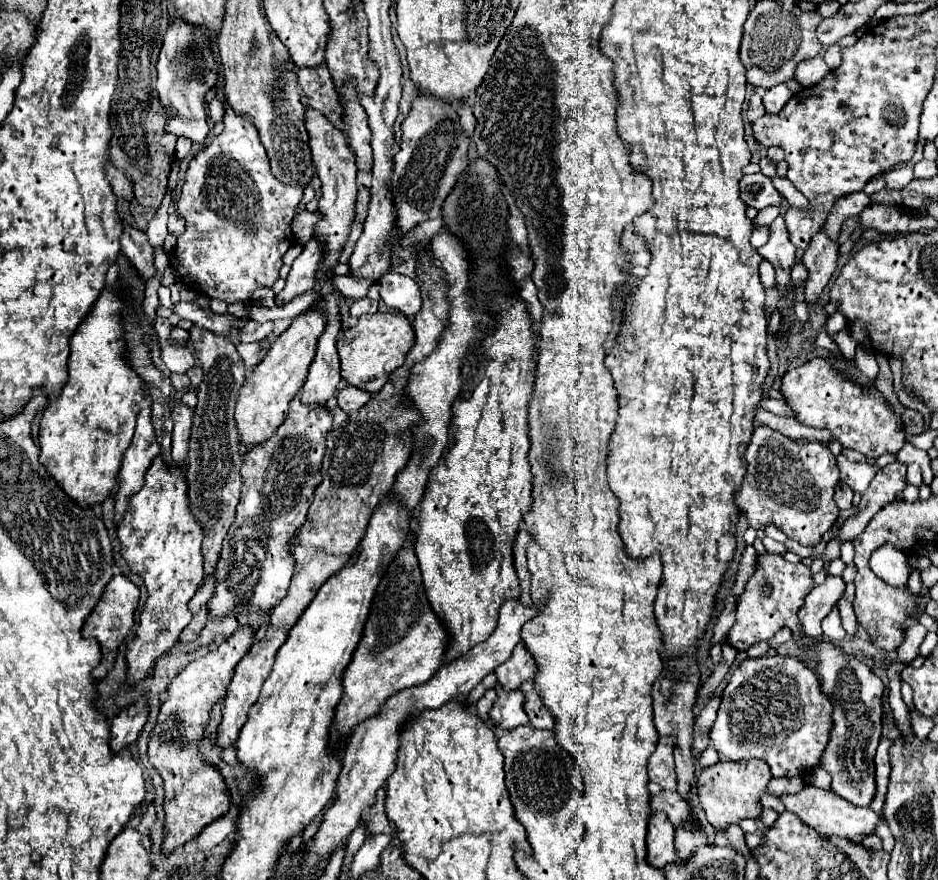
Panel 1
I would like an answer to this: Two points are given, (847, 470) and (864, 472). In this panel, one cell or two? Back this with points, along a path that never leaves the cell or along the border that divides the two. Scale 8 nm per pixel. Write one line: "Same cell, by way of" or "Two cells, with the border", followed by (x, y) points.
Same cell, by way of (856, 473)

